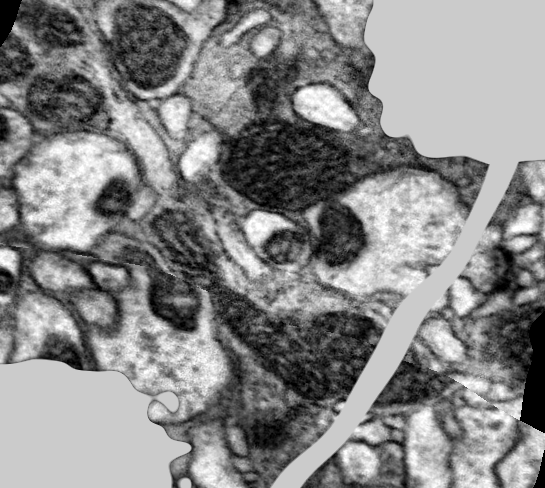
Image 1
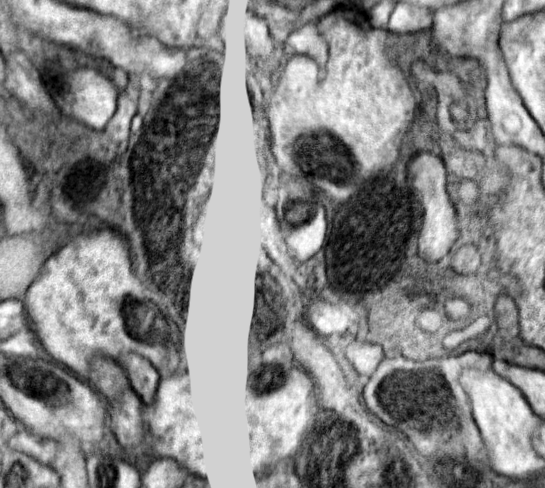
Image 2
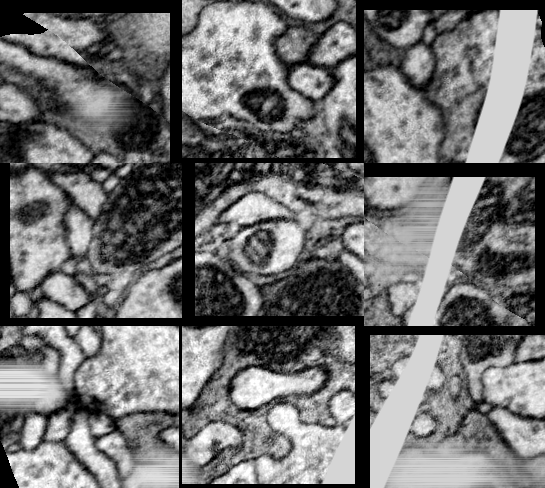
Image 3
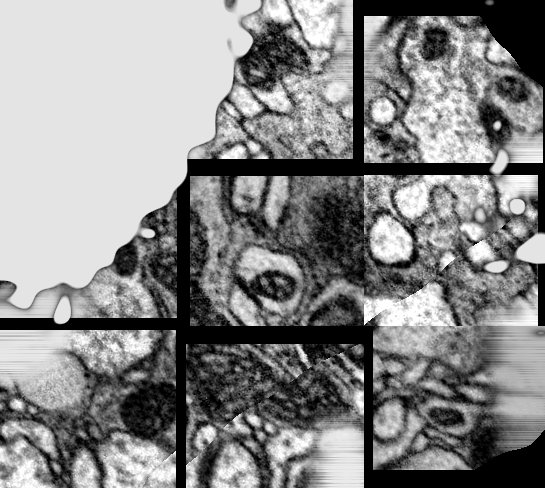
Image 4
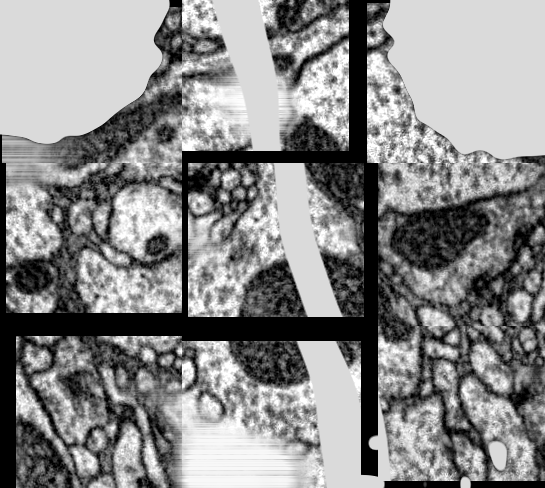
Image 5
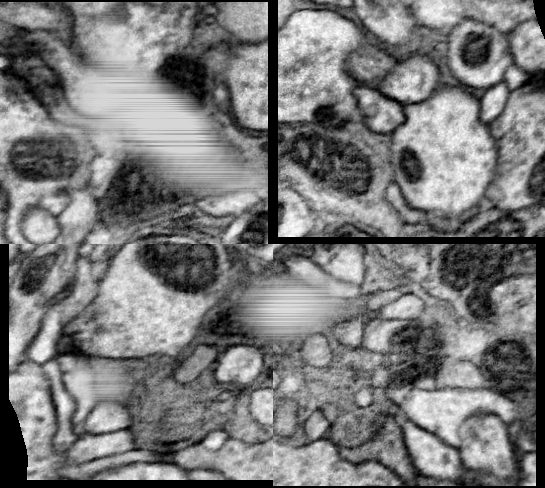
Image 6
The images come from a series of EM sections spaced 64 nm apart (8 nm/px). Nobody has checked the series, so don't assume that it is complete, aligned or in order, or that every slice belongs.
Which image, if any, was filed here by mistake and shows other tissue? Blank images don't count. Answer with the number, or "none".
5

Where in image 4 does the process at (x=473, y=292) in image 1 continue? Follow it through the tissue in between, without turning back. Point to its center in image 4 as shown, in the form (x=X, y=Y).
(x=416, y=370)

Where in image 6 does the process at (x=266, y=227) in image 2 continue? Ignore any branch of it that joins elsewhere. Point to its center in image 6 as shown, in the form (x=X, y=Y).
(x=239, y=200)

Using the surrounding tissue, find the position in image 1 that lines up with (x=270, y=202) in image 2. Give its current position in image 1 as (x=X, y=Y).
(x=276, y=275)

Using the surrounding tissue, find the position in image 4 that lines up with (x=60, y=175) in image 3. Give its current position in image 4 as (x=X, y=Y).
(x=278, y=484)

